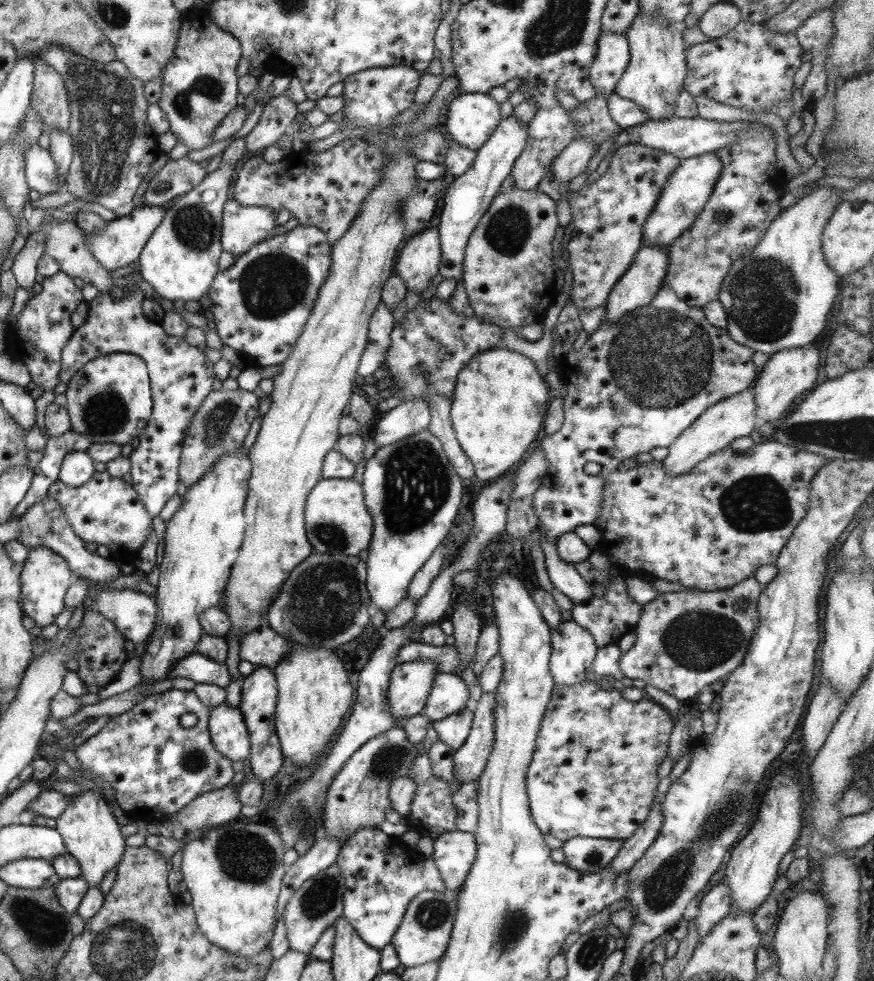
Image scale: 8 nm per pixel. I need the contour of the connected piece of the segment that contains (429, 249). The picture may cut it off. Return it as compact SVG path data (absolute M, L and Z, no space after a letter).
M436 227L425 228L401 248L393 273L403 280L407 292L417 294L430 286L440 262L439 232Z

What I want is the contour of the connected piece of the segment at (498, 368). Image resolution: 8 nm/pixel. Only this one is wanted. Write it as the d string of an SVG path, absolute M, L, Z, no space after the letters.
M505 348L475 354L457 373L449 416L477 480L491 482L520 462L546 415L551 391L545 386L529 358Z

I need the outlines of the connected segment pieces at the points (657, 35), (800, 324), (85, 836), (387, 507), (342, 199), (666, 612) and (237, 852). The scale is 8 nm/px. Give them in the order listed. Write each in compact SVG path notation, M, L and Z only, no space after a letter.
M640 11L624 34L630 58L625 72L615 83L613 93L635 103L646 113L648 120L657 122L671 118L675 100L684 90L687 67L682 28L682 25L668 24L659 14L646 16Z
M819 186L815 191L799 198L790 207L782 209L769 223L763 237L759 239L759 244L729 266L729 271L719 287L717 301L722 304L728 318L724 329L737 344L769 356L783 349L805 346L812 343L817 334L821 334L825 318L840 288L840 279L825 263L820 239L827 218L840 201L835 189Z
M93 787L83 788L81 793L69 799L63 813L55 819L55 828L63 839L65 852L79 863L79 878L88 887L98 885L105 873L117 866L125 849L124 838L115 815L109 811L109 805L100 790Z
M426 428L379 447L364 464L365 471L360 486L365 507L372 519L372 536L367 548L365 587L370 603L377 611L387 614L405 599L409 581L447 536L451 522L457 516L457 508L461 504L463 486L460 476L445 458L441 443Z
M357 137L344 139L321 152L297 147L275 163L266 163L261 153L255 153L245 158L241 168L237 169L233 198L239 204L269 208L273 212L283 208L297 219L299 225L319 228L332 245L357 216L363 198L377 184L381 168L387 162L386 153Z
M752 575L731 588L702 591L699 594L689 594L688 591L669 592L660 594L643 605L633 630L635 642L619 657L619 670L624 679L643 680L645 684L673 696L678 701L694 699L701 692L701 688L710 688L716 681L722 682L741 664L747 653L751 635L759 623L756 605L761 589Z
M240 817L237 818L237 822L235 822L235 819L231 819L228 823L217 825L210 829L204 829L197 837L188 842L184 842L184 846L181 848L180 873L182 874L182 881L187 887L185 898L193 907L193 914L198 932L201 932L210 944L230 954L241 955L242 958L252 958L253 955L262 952L264 948L269 948L269 942L271 941L276 922L275 907L277 907L277 897L279 896L281 888L281 879L283 879L283 873L285 873L286 870L286 867L282 864L283 853L283 842L281 838L279 838L279 834L268 824L262 825L260 823L248 822L243 824L243 820L241 820Z

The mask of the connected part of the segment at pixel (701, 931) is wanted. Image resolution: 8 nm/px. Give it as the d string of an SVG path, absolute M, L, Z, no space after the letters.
M725 882L715 884L699 901L699 913L695 915L695 930L698 939L703 939L713 924L725 916L731 907L731 896Z

